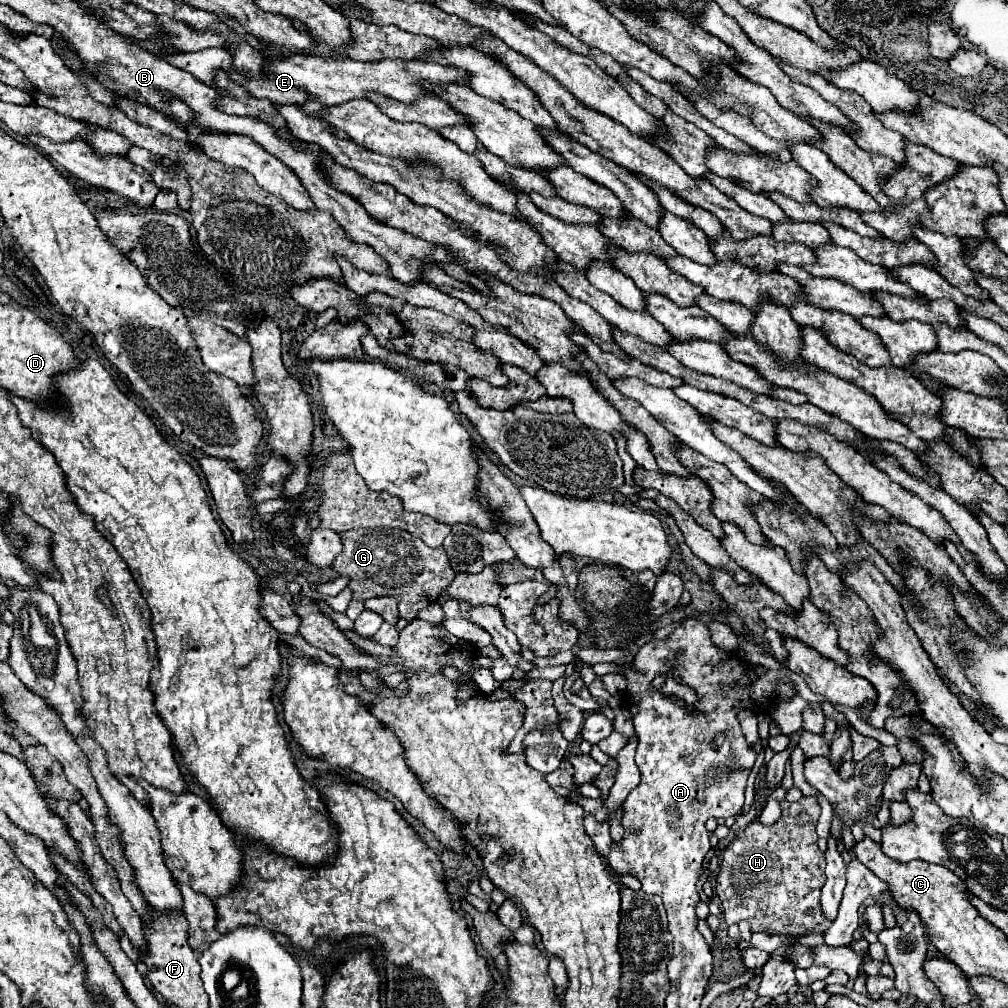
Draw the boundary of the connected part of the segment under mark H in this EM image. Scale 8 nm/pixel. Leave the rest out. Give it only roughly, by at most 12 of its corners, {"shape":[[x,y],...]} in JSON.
{"shape":[[817,798],[723,850],[723,920],[819,934]]}

